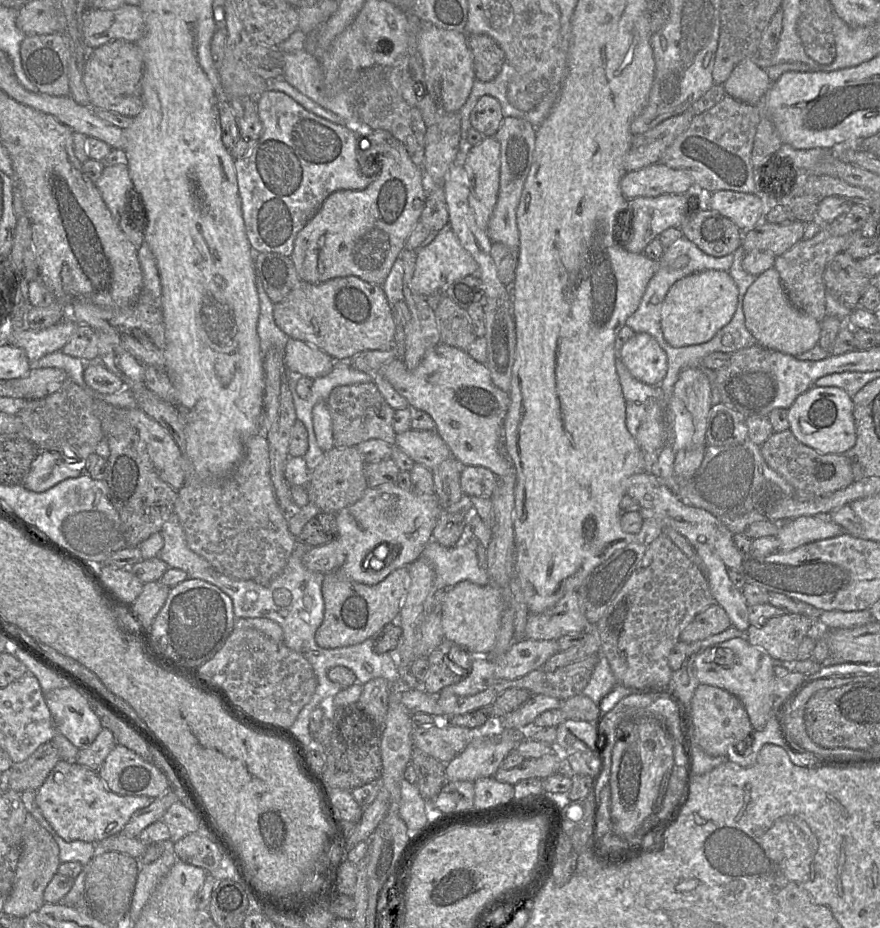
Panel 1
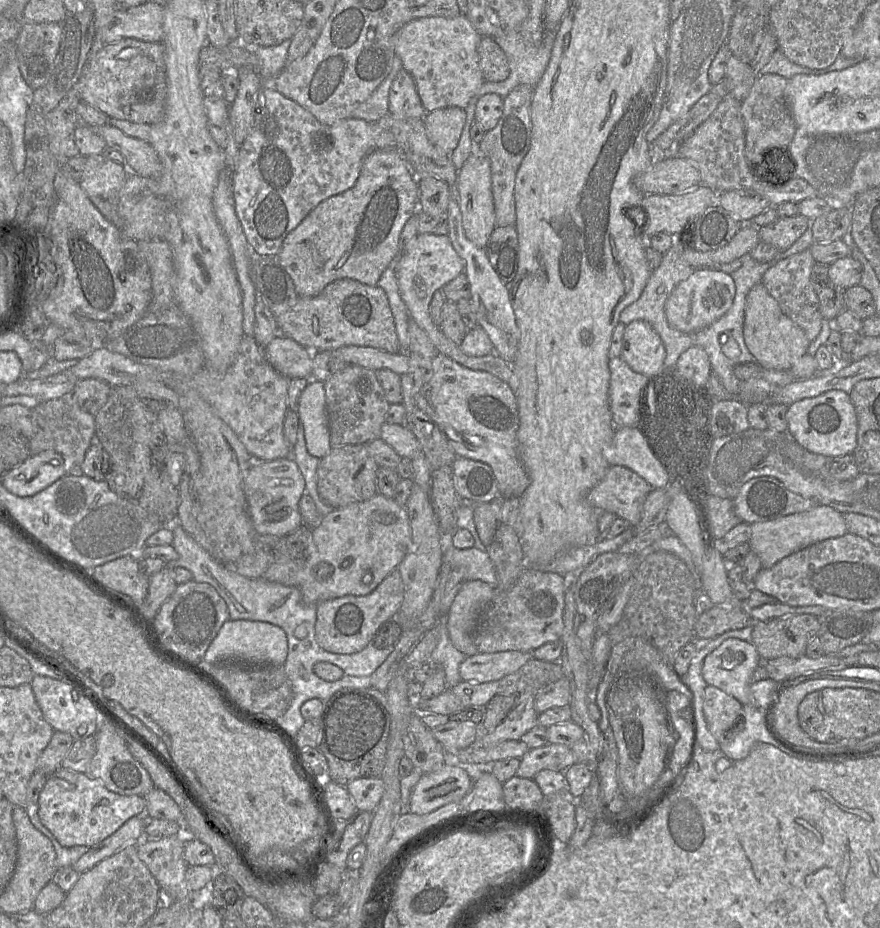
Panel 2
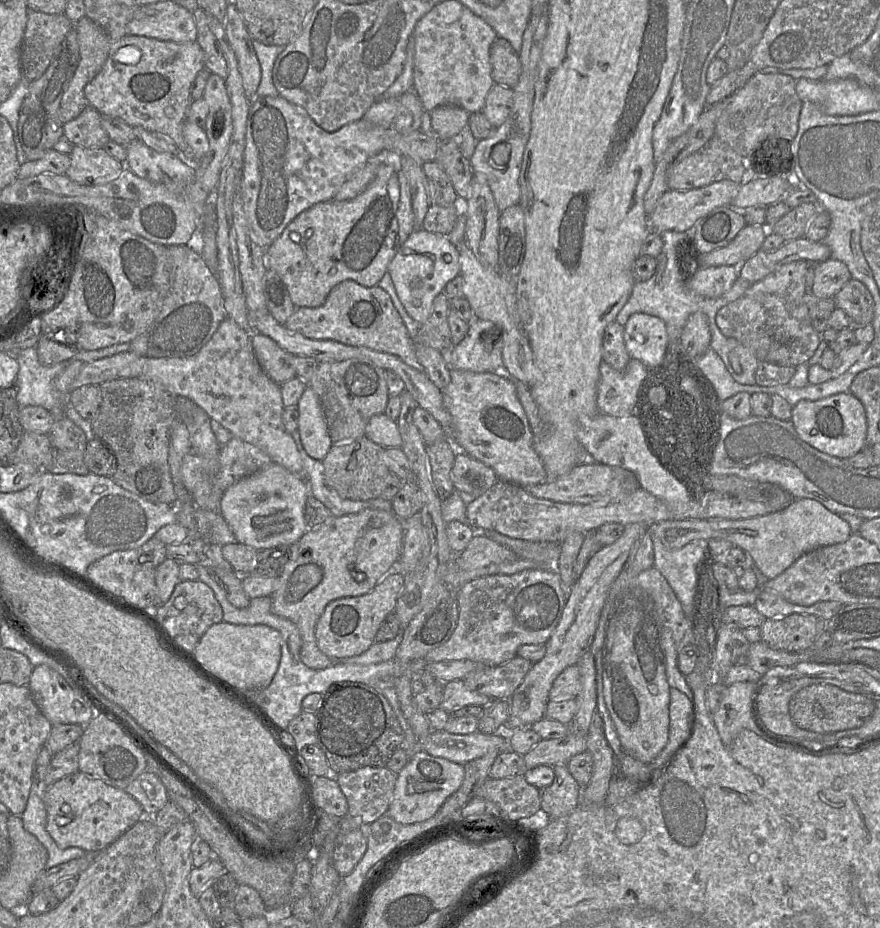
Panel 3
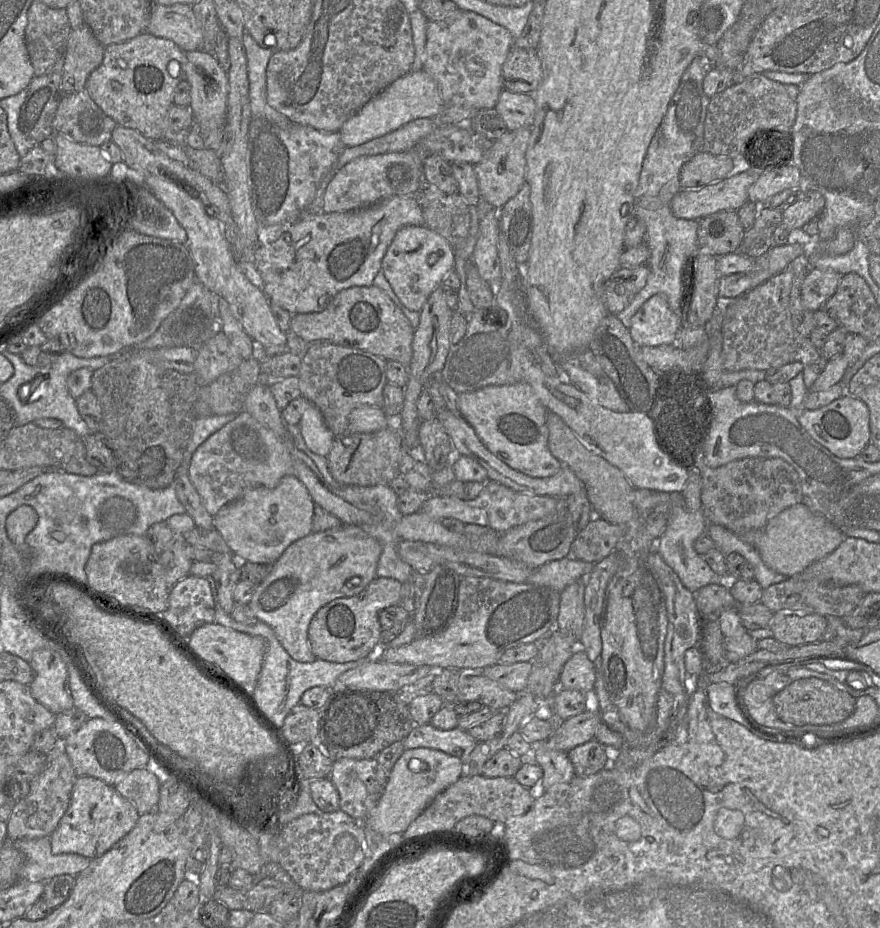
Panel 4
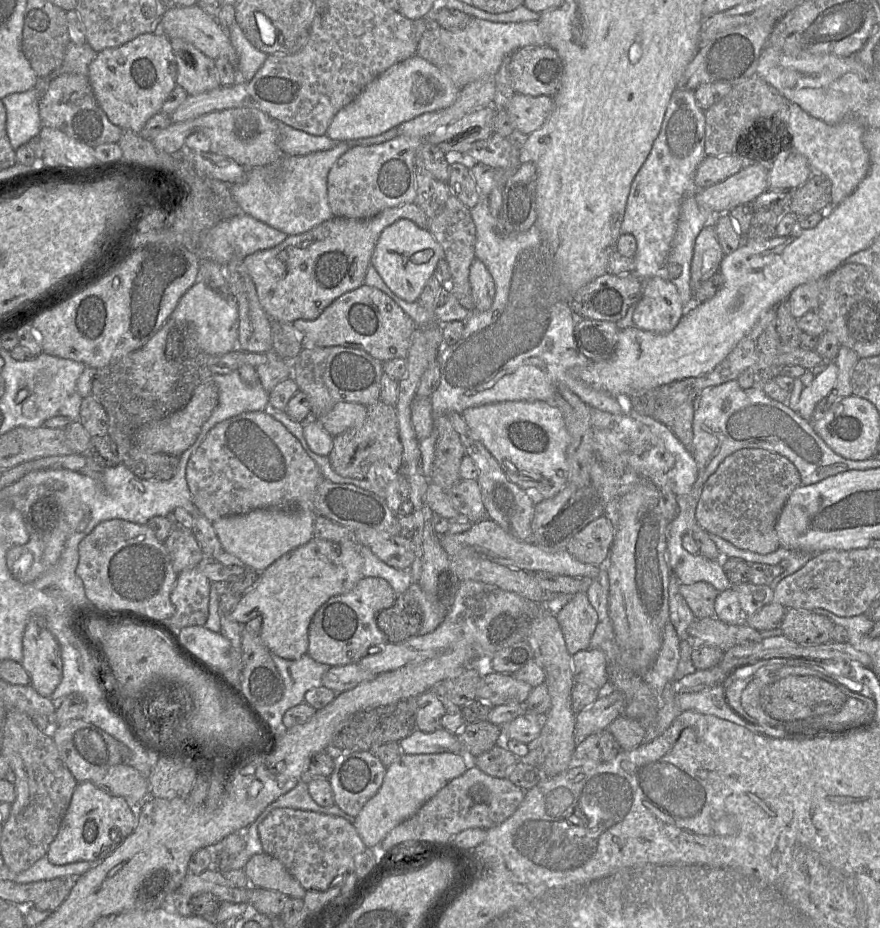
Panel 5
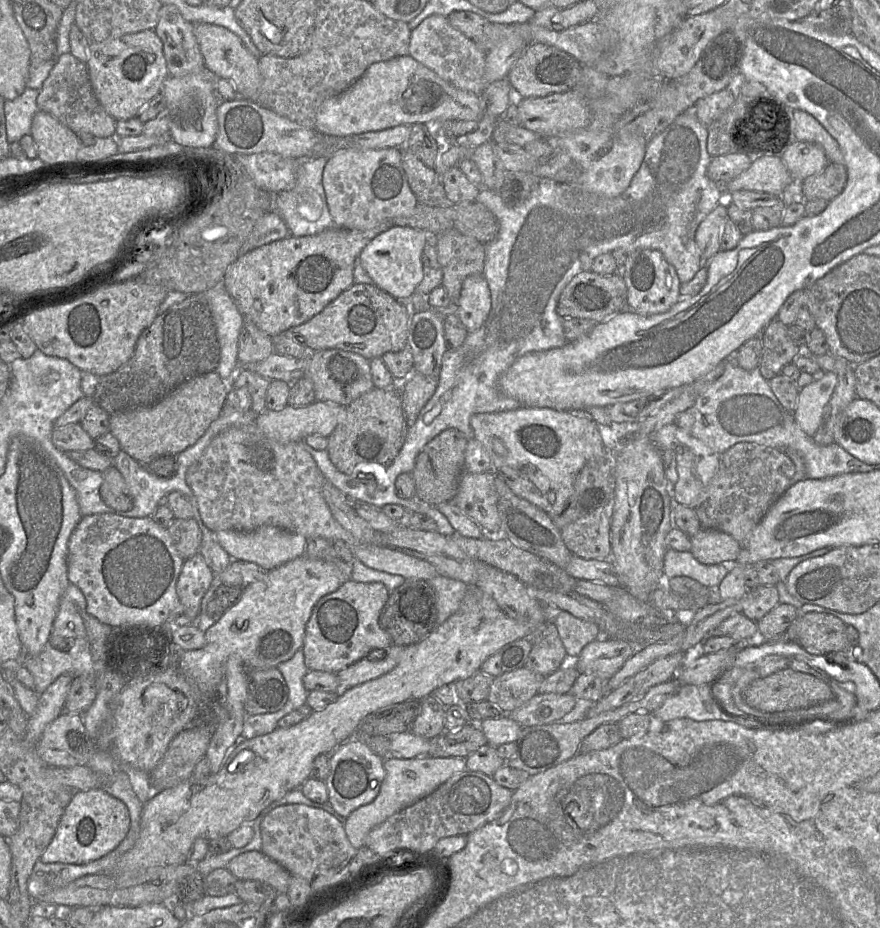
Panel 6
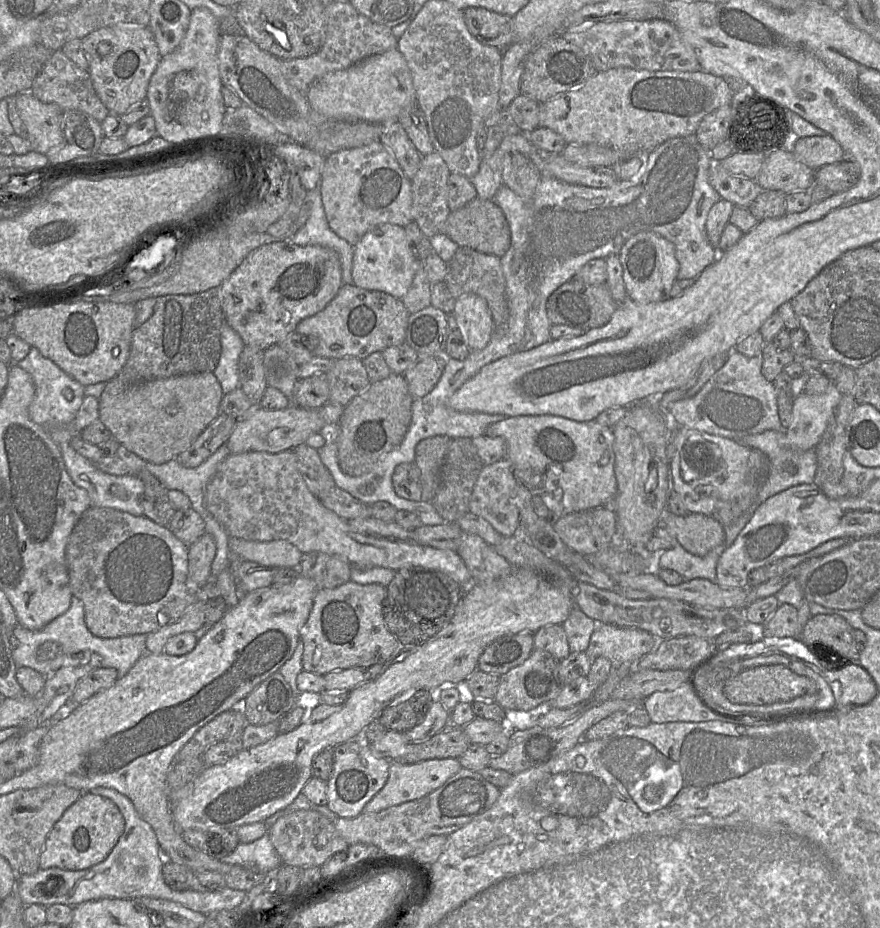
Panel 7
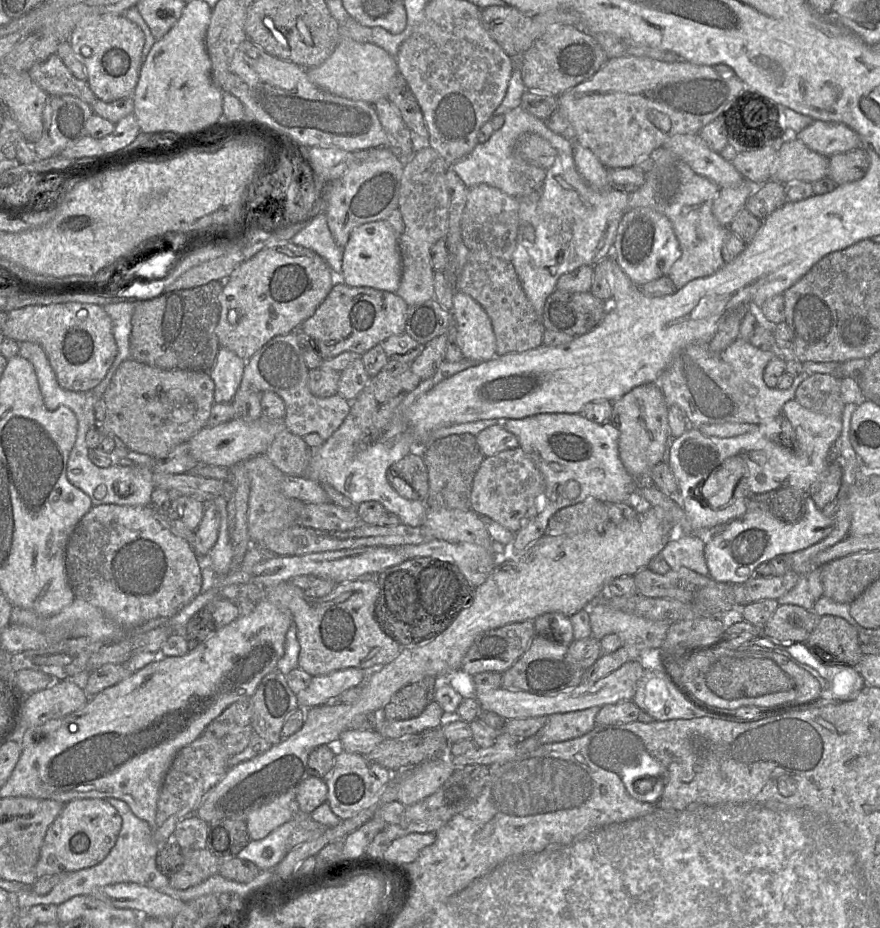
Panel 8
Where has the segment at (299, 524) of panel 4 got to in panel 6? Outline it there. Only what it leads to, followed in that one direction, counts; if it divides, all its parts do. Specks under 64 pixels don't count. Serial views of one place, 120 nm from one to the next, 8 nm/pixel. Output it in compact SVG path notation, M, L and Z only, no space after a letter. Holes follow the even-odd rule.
M263 526L251 532L218 531L216 540L233 560L255 563L272 570L305 554L307 539L303 535L274 526Z

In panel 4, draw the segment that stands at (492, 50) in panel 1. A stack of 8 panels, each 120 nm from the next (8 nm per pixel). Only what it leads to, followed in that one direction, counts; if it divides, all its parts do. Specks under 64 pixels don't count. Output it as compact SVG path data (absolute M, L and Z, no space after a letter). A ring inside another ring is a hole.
M512 45L502 66L503 89L520 94L533 94L543 79L542 63L536 49Z

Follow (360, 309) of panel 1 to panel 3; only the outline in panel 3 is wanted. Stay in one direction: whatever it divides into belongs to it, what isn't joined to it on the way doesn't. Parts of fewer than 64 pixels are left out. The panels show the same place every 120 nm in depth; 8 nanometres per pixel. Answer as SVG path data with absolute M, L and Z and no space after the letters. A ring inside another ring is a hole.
M344 280L332 288L321 306L296 308L283 326L309 339L332 340L395 355L412 368L424 371L416 357L415 340L409 336L389 295L378 285L365 287Z

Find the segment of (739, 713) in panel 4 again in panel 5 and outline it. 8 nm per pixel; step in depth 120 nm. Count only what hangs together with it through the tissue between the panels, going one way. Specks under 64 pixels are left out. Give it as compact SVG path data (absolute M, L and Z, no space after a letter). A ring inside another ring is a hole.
M724 686L706 688L697 692L676 695L676 704L681 711L695 711L713 715L746 728L746 720L732 709L725 696Z

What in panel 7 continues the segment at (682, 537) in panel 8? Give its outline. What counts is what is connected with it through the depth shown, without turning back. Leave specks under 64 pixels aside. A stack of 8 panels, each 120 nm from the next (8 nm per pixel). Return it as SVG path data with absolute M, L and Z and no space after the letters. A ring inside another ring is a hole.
M678 542L667 550L654 557L654 567L658 569L671 569L678 572L684 580L696 578L707 579L716 583L717 561L726 547L720 545L705 556L689 553Z

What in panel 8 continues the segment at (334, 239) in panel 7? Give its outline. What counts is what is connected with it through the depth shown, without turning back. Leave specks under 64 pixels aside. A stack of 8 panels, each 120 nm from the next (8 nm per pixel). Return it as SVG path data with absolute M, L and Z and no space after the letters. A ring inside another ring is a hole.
M319 213L291 239L291 242L316 252L336 273L336 283L340 280L343 248L334 241L325 213Z

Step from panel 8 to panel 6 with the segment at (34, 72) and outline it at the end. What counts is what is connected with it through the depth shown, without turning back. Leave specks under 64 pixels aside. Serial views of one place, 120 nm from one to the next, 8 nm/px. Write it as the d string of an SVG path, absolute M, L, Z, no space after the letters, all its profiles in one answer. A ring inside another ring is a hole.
M71 53L56 55L54 65L39 90L37 106L76 135L91 134L100 138L115 136L116 120L105 111L95 97L88 77L87 64L79 61Z

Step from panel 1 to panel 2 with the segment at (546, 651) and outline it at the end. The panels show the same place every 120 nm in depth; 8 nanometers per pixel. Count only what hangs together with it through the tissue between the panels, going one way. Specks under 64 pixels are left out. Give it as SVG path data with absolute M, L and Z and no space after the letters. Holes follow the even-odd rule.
M501 651L467 656L459 666L463 681L485 683L516 672L533 657L532 652Z

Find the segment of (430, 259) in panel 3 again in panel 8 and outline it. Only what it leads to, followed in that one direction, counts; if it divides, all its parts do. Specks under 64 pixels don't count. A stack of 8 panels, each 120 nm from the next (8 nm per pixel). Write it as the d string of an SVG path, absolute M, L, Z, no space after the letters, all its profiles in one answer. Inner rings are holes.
M374 221L354 228L343 248L340 280L349 286L370 287L396 293L402 277L399 236L387 221Z

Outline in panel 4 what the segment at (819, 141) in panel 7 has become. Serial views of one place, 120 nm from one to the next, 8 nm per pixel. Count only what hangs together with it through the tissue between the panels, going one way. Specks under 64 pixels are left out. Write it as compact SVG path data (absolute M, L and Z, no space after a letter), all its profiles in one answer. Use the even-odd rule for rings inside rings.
M793 163L771 168L757 175L748 189L748 201L764 205L775 194L797 189L800 183L800 171Z

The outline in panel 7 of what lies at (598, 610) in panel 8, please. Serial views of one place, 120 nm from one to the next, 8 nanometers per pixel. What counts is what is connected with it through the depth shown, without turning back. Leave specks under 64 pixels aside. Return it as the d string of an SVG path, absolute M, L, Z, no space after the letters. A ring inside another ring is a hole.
M596 623L585 652L592 662L602 656L615 667L623 663L637 662L653 651L657 644L658 639L647 631L635 627Z

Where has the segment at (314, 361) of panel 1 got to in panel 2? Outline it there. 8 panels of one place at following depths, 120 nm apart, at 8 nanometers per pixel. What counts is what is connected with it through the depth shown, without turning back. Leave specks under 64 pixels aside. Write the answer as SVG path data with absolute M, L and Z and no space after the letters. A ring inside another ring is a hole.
M278 333L263 348L270 364L289 379L308 378L313 369L313 352Z

